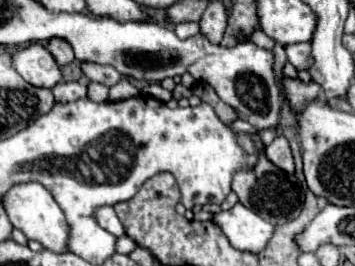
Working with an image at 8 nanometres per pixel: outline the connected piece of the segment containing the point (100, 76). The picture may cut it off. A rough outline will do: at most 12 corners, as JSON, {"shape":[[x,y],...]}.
{"shape":[[82,63],[90,81],[112,87],[122,79],[110,65]]}

